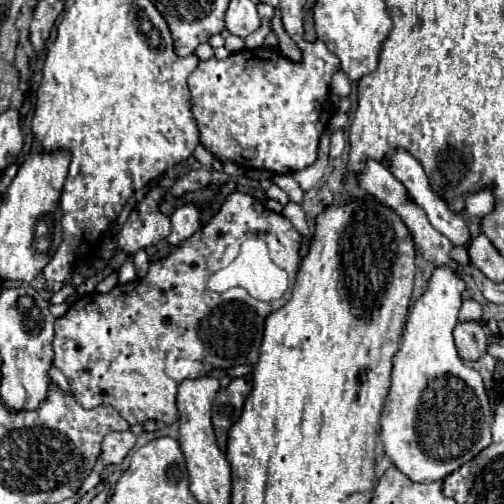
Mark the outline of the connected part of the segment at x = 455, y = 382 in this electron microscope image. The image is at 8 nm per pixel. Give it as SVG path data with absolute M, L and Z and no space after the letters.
M436 267L428 279L426 291L414 303L408 315L400 349L396 351L392 361L392 385L380 415L380 437L384 443L384 453L406 477L410 477L416 483L432 483L436 479L444 479L492 443L492 415L482 377L472 367L464 367L452 339L452 331L458 323L458 311L462 305L464 289L466 283L460 279L454 267Z

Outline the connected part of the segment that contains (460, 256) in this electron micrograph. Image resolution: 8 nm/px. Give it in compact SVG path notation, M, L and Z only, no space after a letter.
M454 245L454 249L452 249L450 257L452 257L452 261L456 261L458 265L468 265L468 263L470 263L468 247L462 247L462 245Z

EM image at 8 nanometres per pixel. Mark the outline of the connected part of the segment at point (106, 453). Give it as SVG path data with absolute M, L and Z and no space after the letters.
M132 431L124 433L108 433L102 441L102 459L110 463L122 463L128 451L136 445L136 437Z

